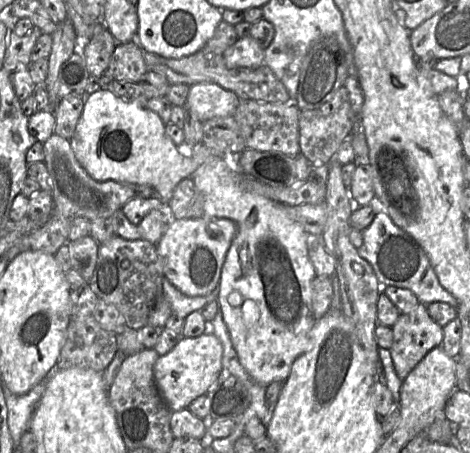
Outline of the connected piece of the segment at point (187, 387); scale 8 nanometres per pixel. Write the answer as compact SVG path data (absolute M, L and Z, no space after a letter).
M214 333L197 337L182 337L166 354L161 355L153 367L156 386L172 412L185 409L225 374L222 368L223 346Z

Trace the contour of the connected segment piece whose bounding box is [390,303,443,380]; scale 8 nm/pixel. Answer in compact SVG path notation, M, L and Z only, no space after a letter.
M419 303L409 313L401 314L392 330L391 358L401 380L443 341L443 327L430 317L424 303Z

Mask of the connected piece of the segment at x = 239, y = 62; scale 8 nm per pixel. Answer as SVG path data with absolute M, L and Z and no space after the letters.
M250 36L238 39L223 53L229 69L257 68L264 64L265 50Z

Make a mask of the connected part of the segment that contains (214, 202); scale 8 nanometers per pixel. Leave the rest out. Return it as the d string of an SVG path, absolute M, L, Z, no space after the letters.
M215 155L209 156L199 167L196 171L194 171L192 173L192 175L190 176L191 179L194 182L194 185L196 187L196 189L199 191L199 193L201 194L202 198L203 198L203 215L206 217L217 217L217 218L228 218L232 221L235 222L236 227L237 227L237 231L236 234L231 242L231 245L227 251L226 257L225 257L225 261L224 264L222 266L222 270L221 270L221 276L220 276L220 280L219 280L219 284L217 287L217 291L218 291L218 296L217 296L217 302L219 305L219 311L222 313L223 316L223 321L227 327L228 333L230 335L233 347L235 348L239 361L241 363L241 365L245 368L245 370L249 373L249 375L254 379L254 381L256 381L257 383L263 385L263 386L267 386L268 384L270 384L271 382L275 382L275 381L285 381L290 373L291 370L291 366L293 364L293 362L295 361L296 358L298 358L300 355L302 355L304 352L306 352L309 349L309 333L311 331L311 329L313 328L315 322L316 322L316 318L314 317L314 314L312 312L312 287L311 287L311 283L312 280L316 277L316 272L314 269L314 266L309 258L308 255L308 240L310 238L310 236L319 236L319 235L309 235L304 229L303 226L300 225L299 223L289 219L285 214L284 214L284 207L285 203L281 203L281 202L276 202L273 201L267 197L264 197L262 195L253 193L251 191L248 191L244 188L242 188L240 186L241 184L241 177L243 177L243 175L240 173L240 171L238 169L234 169L233 168L233 164L230 164L228 162L225 162L222 157L217 157Z

